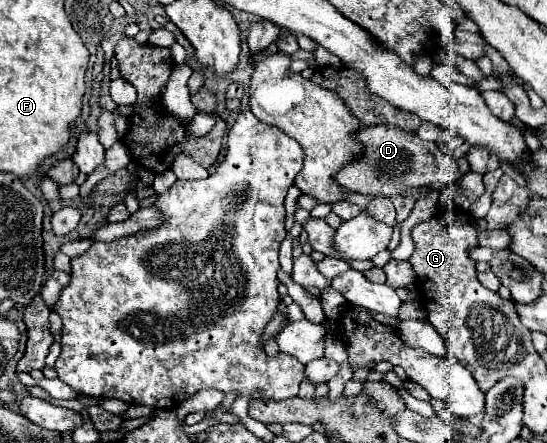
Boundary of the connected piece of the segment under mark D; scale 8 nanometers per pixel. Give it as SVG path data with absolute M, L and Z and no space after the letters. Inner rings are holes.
M369 126L361 128L361 132L355 134L361 144L365 144L365 152L359 160L353 164L347 164L335 178L337 184L369 196L399 196L405 188L417 188L417 186L443 186L443 184L455 184L463 172L459 170L457 162L451 154L445 154L439 150L437 144L421 140L413 132L405 132L395 126Z

